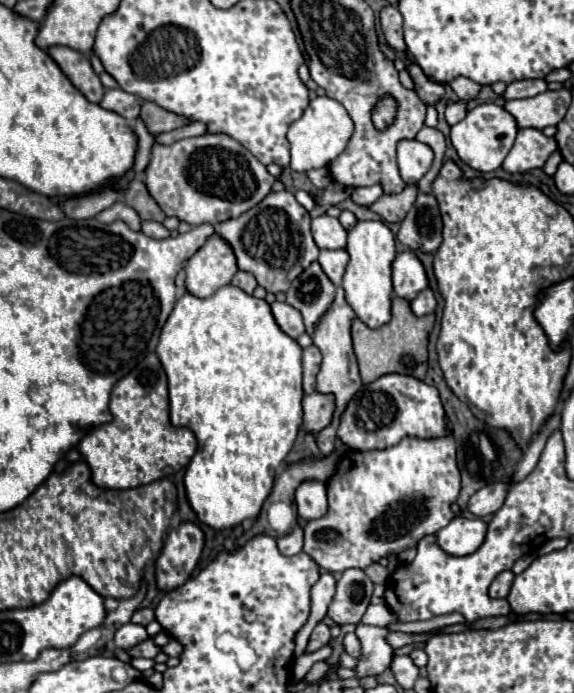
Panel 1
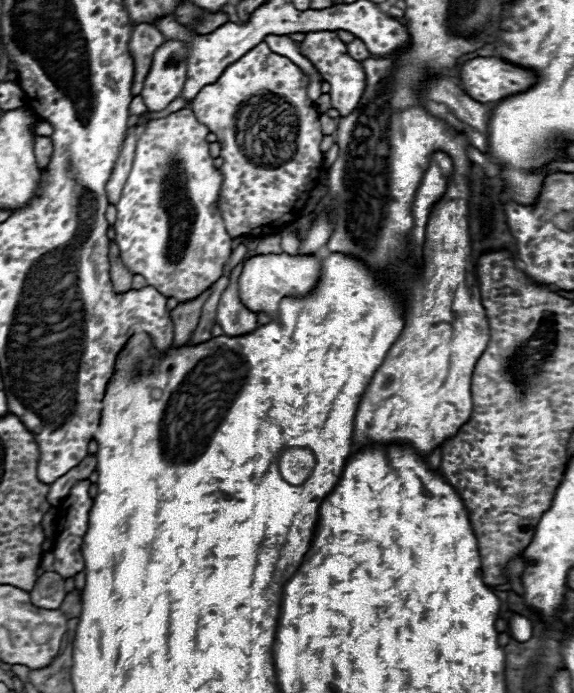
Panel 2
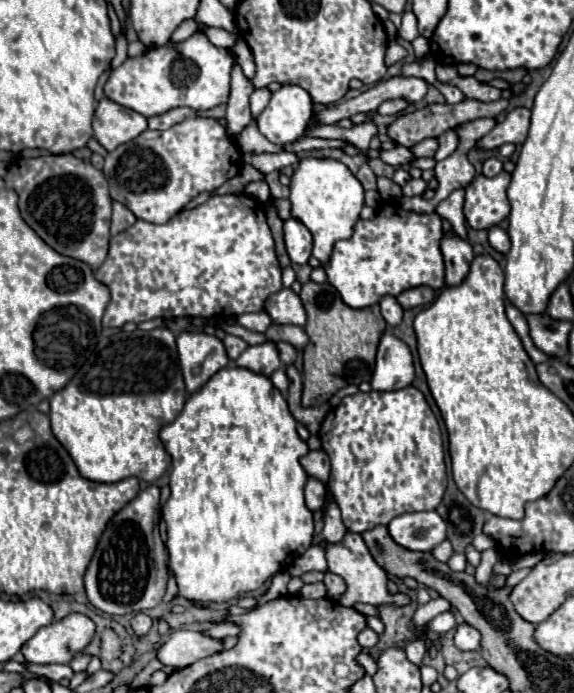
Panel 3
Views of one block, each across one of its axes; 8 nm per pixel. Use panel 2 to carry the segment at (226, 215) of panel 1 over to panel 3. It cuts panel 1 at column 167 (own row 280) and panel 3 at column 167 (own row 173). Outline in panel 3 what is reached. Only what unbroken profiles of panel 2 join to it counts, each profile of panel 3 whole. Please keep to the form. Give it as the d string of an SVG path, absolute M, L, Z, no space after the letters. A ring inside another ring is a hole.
M186 118L178 126L172 126L164 132L144 130L138 138L118 146L104 158L104 176L110 186L110 198L122 202L136 218L162 224L178 214L192 198L202 192L212 192L222 186L226 180L240 172L240 148L226 138L226 130L216 120L206 118Z

